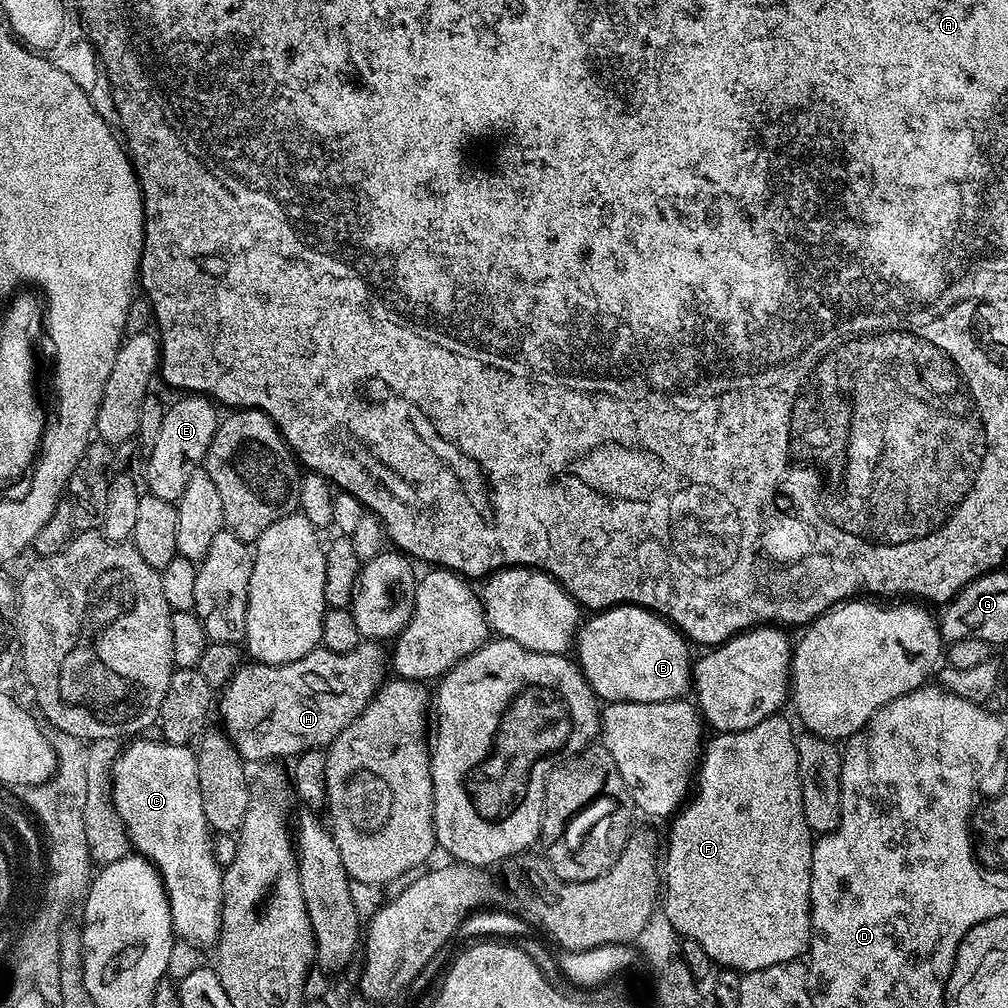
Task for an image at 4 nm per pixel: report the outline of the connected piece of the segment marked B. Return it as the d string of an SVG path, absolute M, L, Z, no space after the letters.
M618 604L589 616L592 617L587 617L576 633L574 659L597 698L609 704L641 704L679 700L689 695L694 656L688 653L690 644L684 633L663 616L637 604Z

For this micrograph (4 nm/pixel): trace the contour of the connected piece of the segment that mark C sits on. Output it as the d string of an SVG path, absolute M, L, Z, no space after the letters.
M136 738L131 742L125 743L119 751L119 756L113 759L111 764L113 805L116 807L120 823L123 824L125 831L128 833L131 847L135 849L139 855L145 856L145 858L151 860L152 865L160 872L160 881L164 883L164 889L168 895L173 933L175 933L181 941L188 941L188 943L193 945L215 945L220 939L220 911L222 910L222 882L224 881L224 874L222 865L216 861L216 855L212 853L214 836L206 822L206 810L202 810L202 786L198 786L198 762L196 761L196 752L187 744L170 744L163 738L157 738L157 740L144 739L148 738Z

